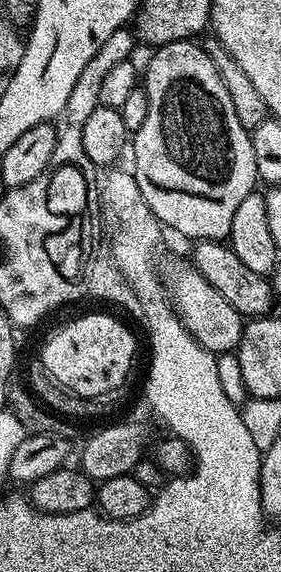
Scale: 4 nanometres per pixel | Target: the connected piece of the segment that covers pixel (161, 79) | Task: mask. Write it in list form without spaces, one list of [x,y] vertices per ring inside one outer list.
[[[188,40],[186,42],[170,42],[158,47],[155,54],[147,62],[147,74],[142,75],[141,86],[147,91],[149,100],[149,112],[145,116],[145,124],[141,124],[139,130],[133,134],[133,150],[135,146],[135,168],[133,175],[137,182],[137,188],[141,190],[145,198],[145,204],[149,206],[159,218],[160,222],[168,231],[176,230],[183,238],[198,240],[201,242],[223,242],[230,239],[233,228],[233,216],[245,196],[249,196],[256,189],[259,173],[257,172],[257,160],[253,160],[253,144],[248,130],[237,120],[237,111],[233,108],[233,100],[229,100],[229,92],[225,92],[225,84],[221,84],[221,76],[217,68],[213,68],[213,60],[209,60],[206,49],[198,46],[198,41]]]

